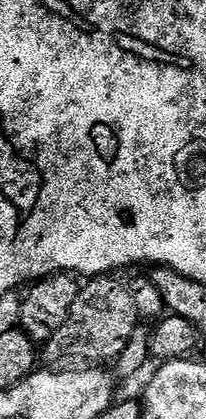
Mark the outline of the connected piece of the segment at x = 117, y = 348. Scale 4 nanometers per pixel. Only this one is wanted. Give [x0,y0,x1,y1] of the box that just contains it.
[44,275,139,362]

